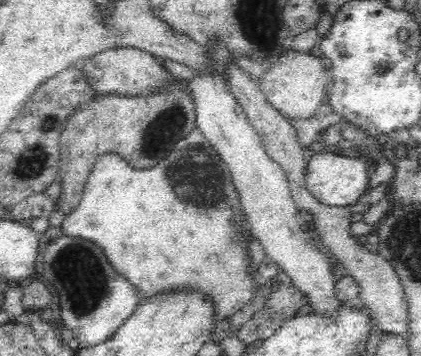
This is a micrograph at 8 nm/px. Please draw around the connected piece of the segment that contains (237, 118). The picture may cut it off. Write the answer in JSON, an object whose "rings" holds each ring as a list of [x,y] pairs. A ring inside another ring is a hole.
{"rings":[[[215,35],[205,47],[208,63],[204,67],[193,69],[193,78],[189,84],[196,112],[196,127],[219,153],[223,162],[227,163],[241,207],[251,224],[252,238],[261,244],[266,258],[277,263],[281,271],[291,277],[297,289],[307,293],[311,311],[330,315],[343,303],[335,297],[337,280],[331,272],[332,258],[318,246],[311,232],[301,227],[299,212],[283,171],[267,156],[241,103],[231,94],[227,70],[231,68],[234,58],[227,43],[219,39],[219,35]]]}

